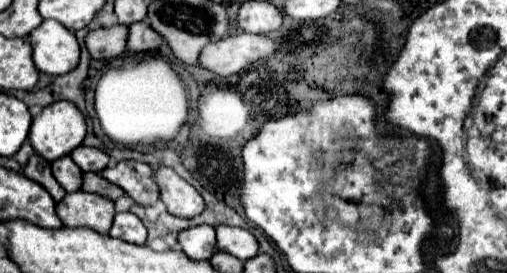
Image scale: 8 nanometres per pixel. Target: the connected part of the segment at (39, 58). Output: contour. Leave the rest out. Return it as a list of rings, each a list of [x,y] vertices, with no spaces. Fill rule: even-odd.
[[[54,19],[44,21],[36,27],[28,41],[32,43],[32,57],[38,71],[48,75],[64,75],[76,69],[80,63],[80,45],[66,27],[60,27]]]

